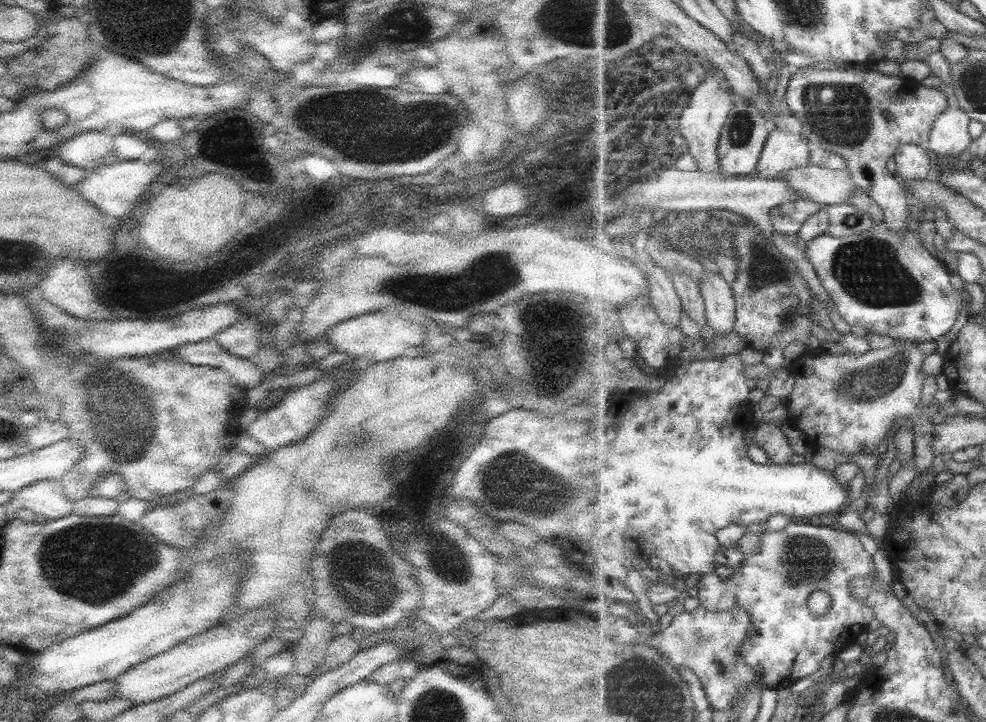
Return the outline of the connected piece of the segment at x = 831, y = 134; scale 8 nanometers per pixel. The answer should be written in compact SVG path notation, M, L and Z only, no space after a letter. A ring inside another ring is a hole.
M802 67L796 71L790 82L792 84L787 89L786 102L803 123L802 134L816 147L836 152L846 158L856 184L862 190L866 190L885 210L885 224L893 236L904 239L910 232L908 226L911 216L910 198L902 182L898 182L897 175L890 172L888 162L902 145L917 144L924 147L929 144L936 120L950 106L948 94L938 88L922 85L918 80L891 76L869 69L863 71L860 68L817 70L812 67Z

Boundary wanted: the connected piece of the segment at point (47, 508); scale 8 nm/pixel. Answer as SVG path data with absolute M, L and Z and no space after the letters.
M48 478L38 480L13 494L8 503L8 520L14 519L22 508L42 514L50 521L73 513L74 503L66 496L60 481Z

